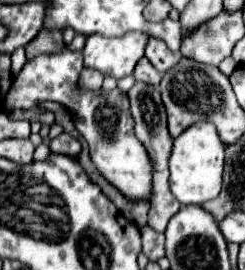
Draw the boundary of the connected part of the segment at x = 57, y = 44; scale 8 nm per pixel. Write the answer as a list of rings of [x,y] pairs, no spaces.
[[[41,29],[41,33],[25,47],[27,57],[37,57],[39,53],[53,53],[59,51],[63,47],[63,39],[61,39],[61,31],[59,29]]]

